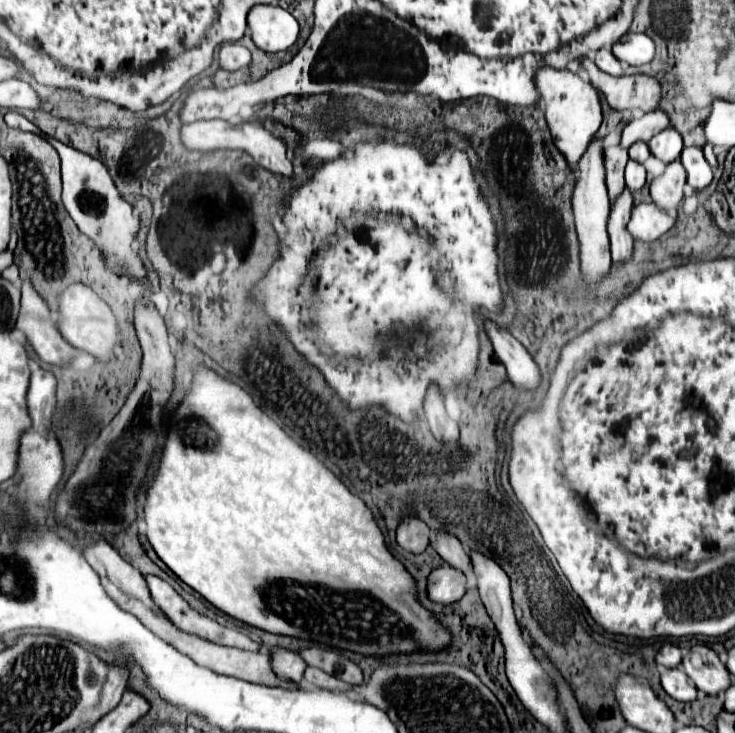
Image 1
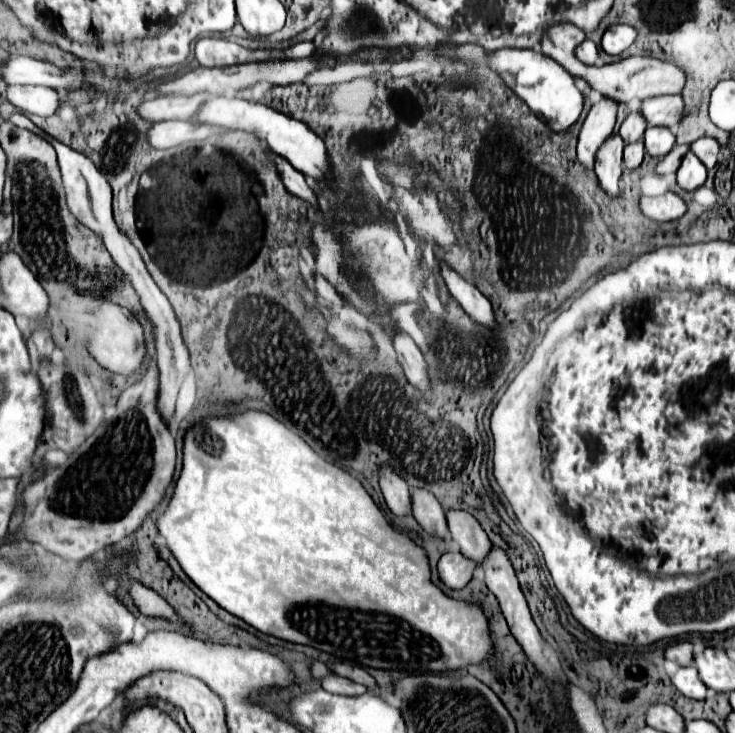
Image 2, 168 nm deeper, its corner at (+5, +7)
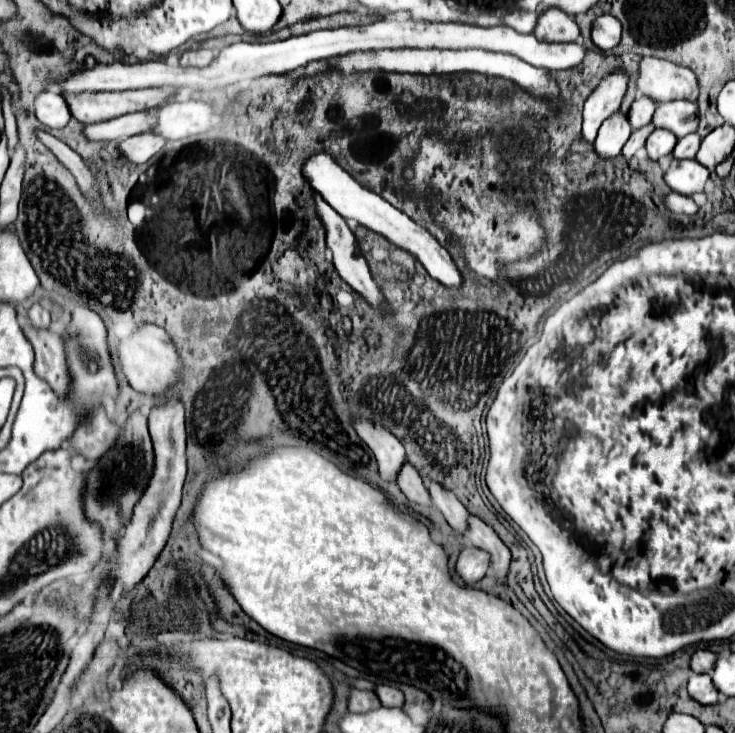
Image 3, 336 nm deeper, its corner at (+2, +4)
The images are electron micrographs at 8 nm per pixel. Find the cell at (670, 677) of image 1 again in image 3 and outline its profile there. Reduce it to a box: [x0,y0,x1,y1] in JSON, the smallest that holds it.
[688,674,718,704]

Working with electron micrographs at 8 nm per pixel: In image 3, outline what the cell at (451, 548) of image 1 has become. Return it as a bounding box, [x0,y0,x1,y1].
[398,462,432,506]

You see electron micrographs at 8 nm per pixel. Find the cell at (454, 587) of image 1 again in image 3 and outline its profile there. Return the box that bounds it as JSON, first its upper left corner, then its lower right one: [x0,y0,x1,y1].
[456,548,490,586]

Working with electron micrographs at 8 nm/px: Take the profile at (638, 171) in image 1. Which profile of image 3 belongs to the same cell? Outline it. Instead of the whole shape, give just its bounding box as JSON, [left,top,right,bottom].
[622,124,654,158]

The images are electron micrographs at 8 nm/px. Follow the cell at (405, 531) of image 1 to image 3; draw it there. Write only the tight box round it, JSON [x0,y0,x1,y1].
[354,420,404,482]

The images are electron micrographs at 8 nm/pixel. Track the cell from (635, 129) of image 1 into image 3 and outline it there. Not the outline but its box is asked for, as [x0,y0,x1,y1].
[652,100,698,138]

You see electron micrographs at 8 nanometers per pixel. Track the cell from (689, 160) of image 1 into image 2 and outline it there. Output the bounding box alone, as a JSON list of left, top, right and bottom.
[677,151,707,191]

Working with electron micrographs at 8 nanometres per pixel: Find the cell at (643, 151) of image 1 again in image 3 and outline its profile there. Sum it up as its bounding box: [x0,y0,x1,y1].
[628,96,656,130]

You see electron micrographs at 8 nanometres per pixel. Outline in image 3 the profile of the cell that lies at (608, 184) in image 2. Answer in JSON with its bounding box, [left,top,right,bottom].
[594,112,632,160]

